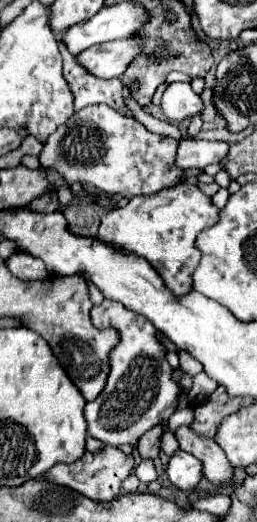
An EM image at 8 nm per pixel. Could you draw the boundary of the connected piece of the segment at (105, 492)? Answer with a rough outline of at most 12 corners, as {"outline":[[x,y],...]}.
{"outline":[[118,447],[86,451],[44,477],[94,501],[118,497],[134,457]]}

